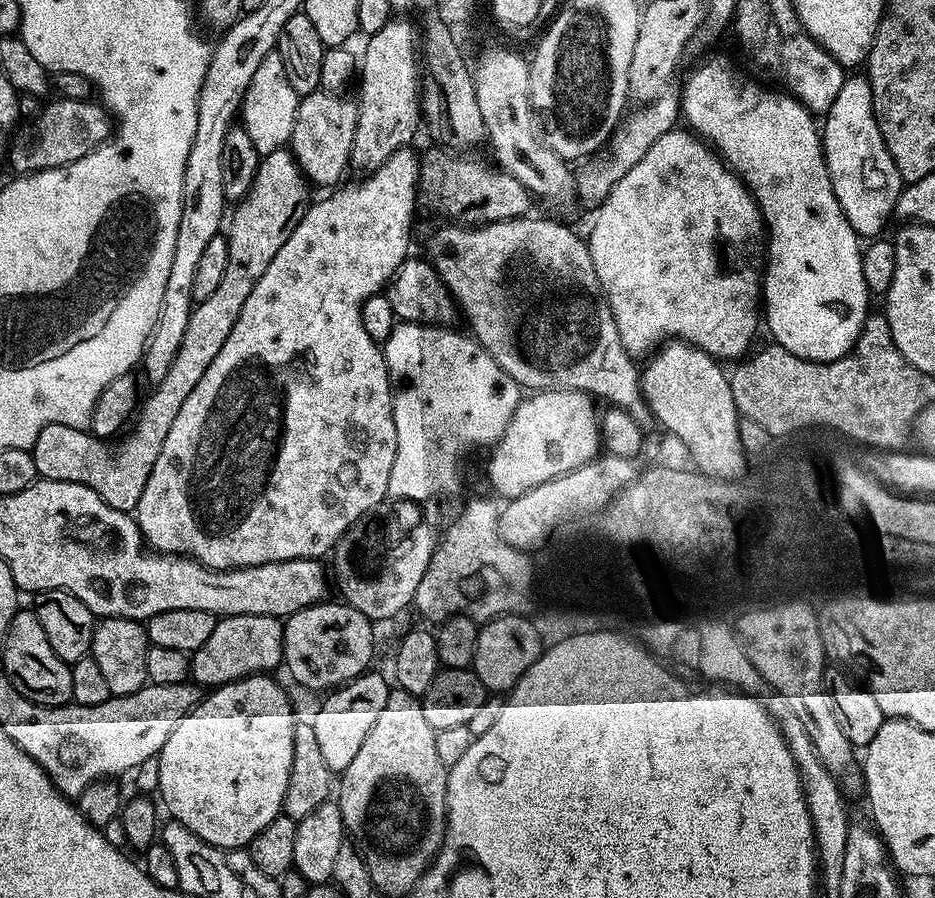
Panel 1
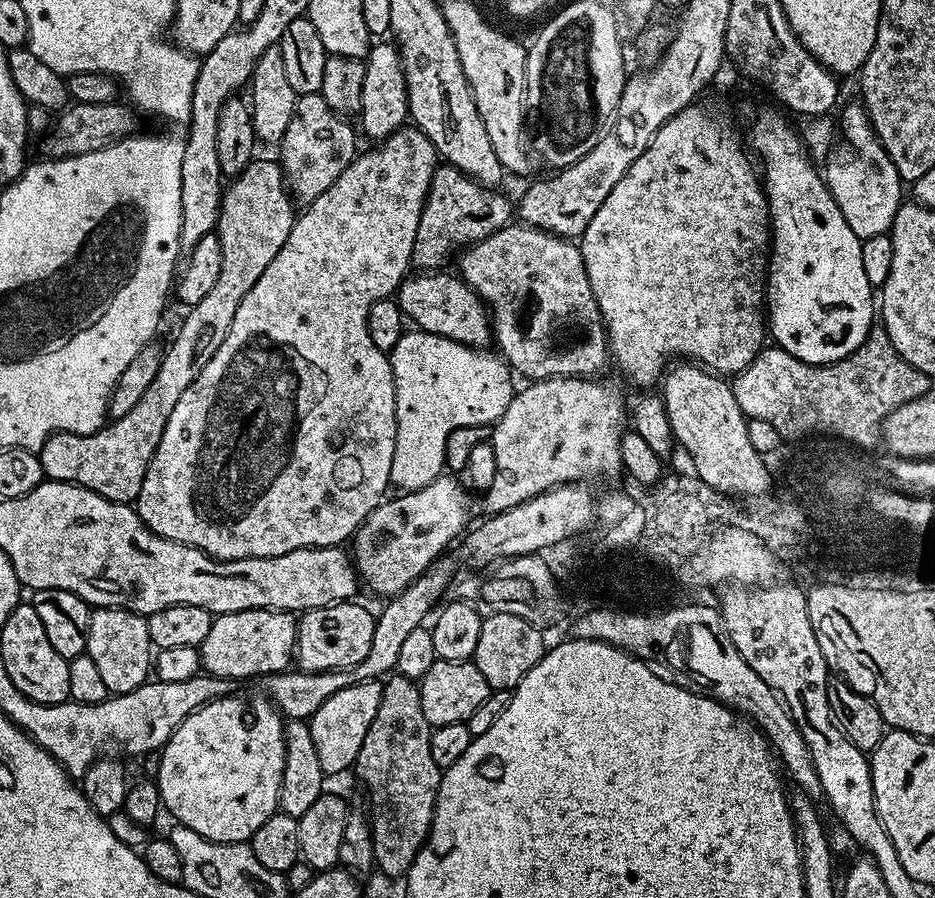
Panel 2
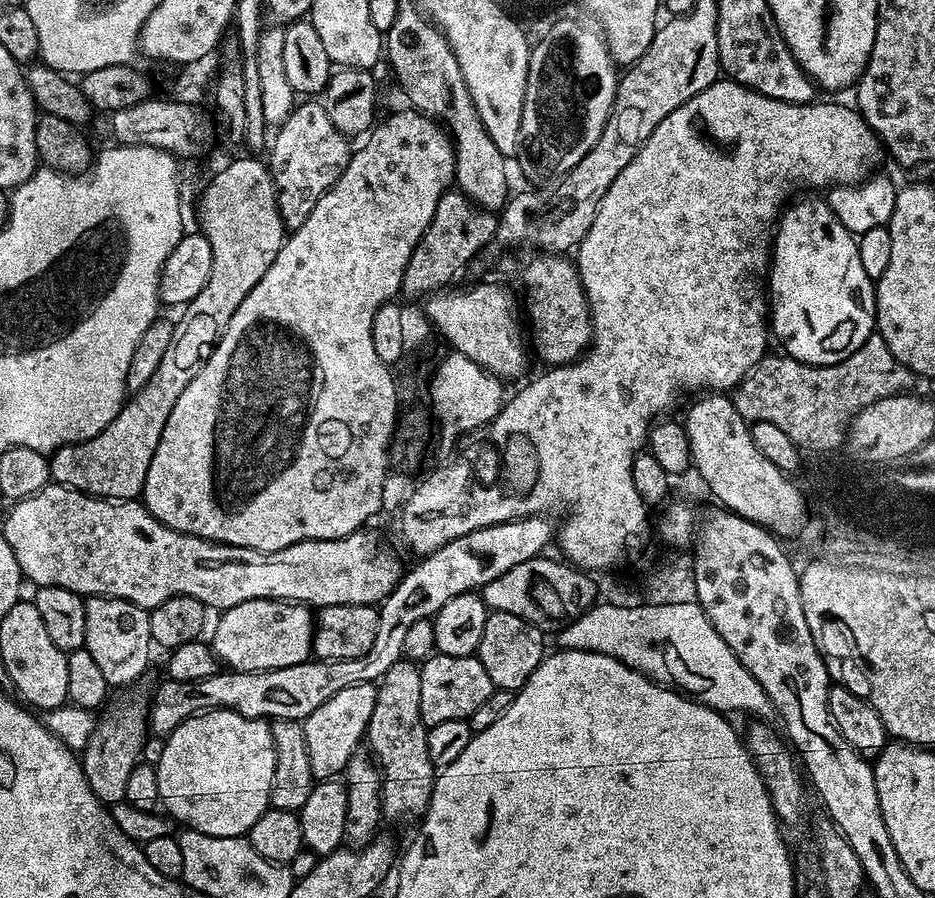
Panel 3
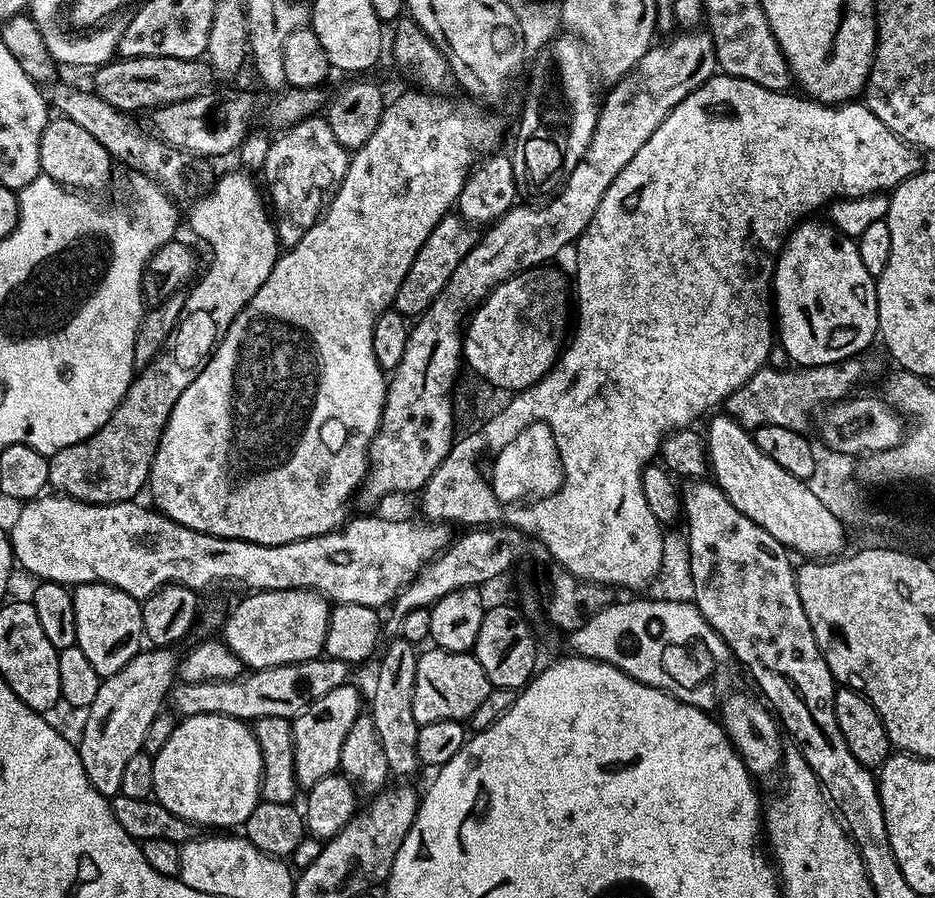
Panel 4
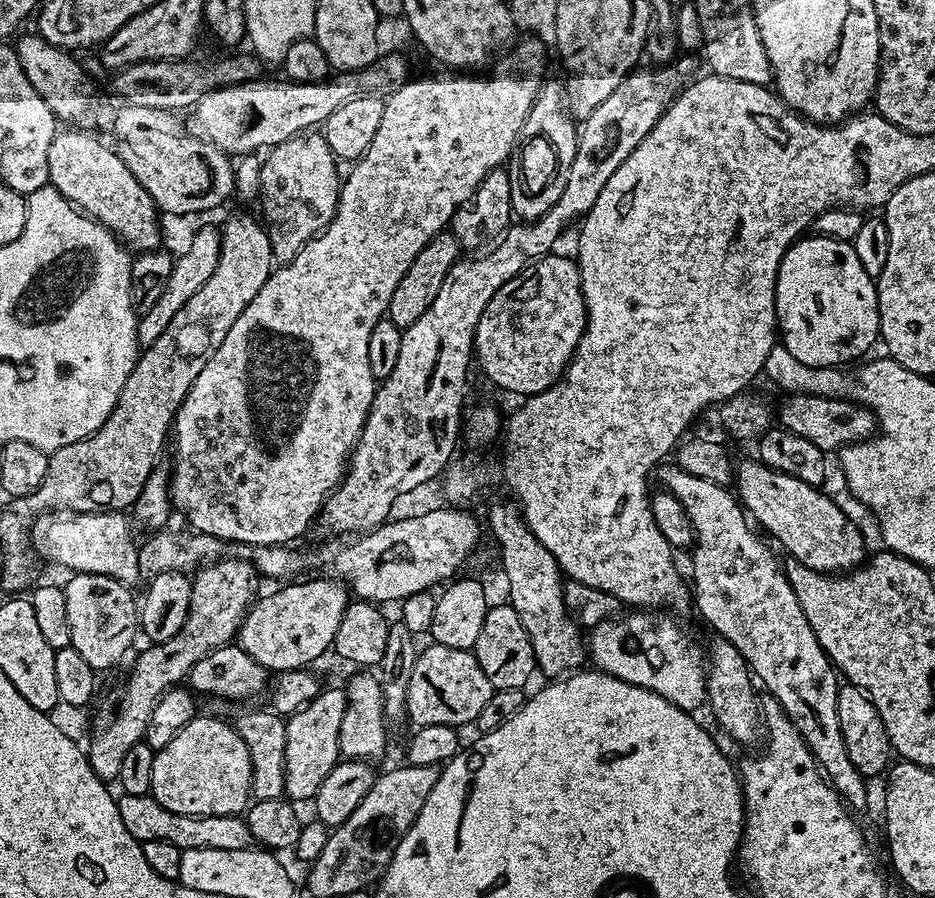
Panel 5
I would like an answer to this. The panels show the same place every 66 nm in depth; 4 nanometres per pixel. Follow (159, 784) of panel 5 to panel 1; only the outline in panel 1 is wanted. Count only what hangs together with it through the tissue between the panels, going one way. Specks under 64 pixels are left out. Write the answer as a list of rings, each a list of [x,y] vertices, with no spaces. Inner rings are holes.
[[[257,674],[255,676],[247,676],[241,680],[235,680],[229,684],[221,684],[219,688],[211,689],[211,691],[209,691],[207,695],[201,699],[200,703],[197,704],[196,707],[188,713],[188,715],[182,718],[182,722],[178,722],[178,726],[174,726],[174,730],[170,733],[170,738],[166,738],[166,746],[162,746],[162,750],[160,751],[160,786],[158,789],[158,796],[162,801],[162,804],[162,799],[164,799],[164,804],[166,807],[168,807],[169,813],[167,815],[171,817],[171,819],[177,820],[182,826],[186,826],[190,831],[192,831],[192,833],[194,833],[195,836],[202,838],[208,844],[213,844],[216,848],[239,848],[241,850],[247,849],[252,839],[259,834],[260,831],[266,829],[266,826],[268,826],[270,822],[274,822],[276,816],[281,815],[284,806],[284,795],[288,789],[288,783],[290,782],[290,766],[294,762],[294,730],[296,729],[298,723],[298,717],[292,713],[292,704],[290,701],[288,701],[288,696],[286,693],[284,693],[283,686],[280,685],[278,681],[271,680],[272,678],[273,677],[268,674]]]

